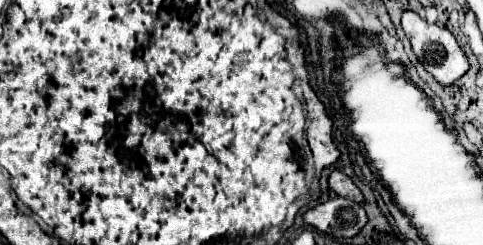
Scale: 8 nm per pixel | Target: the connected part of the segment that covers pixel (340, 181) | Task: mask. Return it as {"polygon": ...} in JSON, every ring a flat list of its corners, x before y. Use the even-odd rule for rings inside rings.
{"polygon":[[334,170,334,172,330,174,330,178,328,178,328,184,330,184,330,188,332,188,338,196,348,198,348,200,354,200,354,202,358,202,358,204,364,204,362,192,358,190,358,186,356,186,344,172]]}

